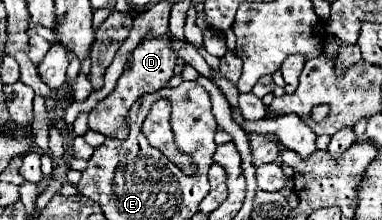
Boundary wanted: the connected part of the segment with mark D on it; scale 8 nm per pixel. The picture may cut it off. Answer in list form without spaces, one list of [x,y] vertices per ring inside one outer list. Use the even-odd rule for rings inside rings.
[[[147,33],[145,39],[131,51],[131,63],[125,65],[121,77],[117,79],[115,89],[105,99],[101,99],[95,105],[95,109],[89,113],[89,127],[93,131],[103,133],[103,135],[111,135],[111,137],[117,137],[117,139],[127,139],[129,131],[127,131],[127,125],[123,123],[123,119],[127,117],[129,107],[141,95],[159,91],[171,79],[173,69],[175,69],[175,61],[177,61],[177,55],[171,49],[171,37],[167,33],[165,35]]]

